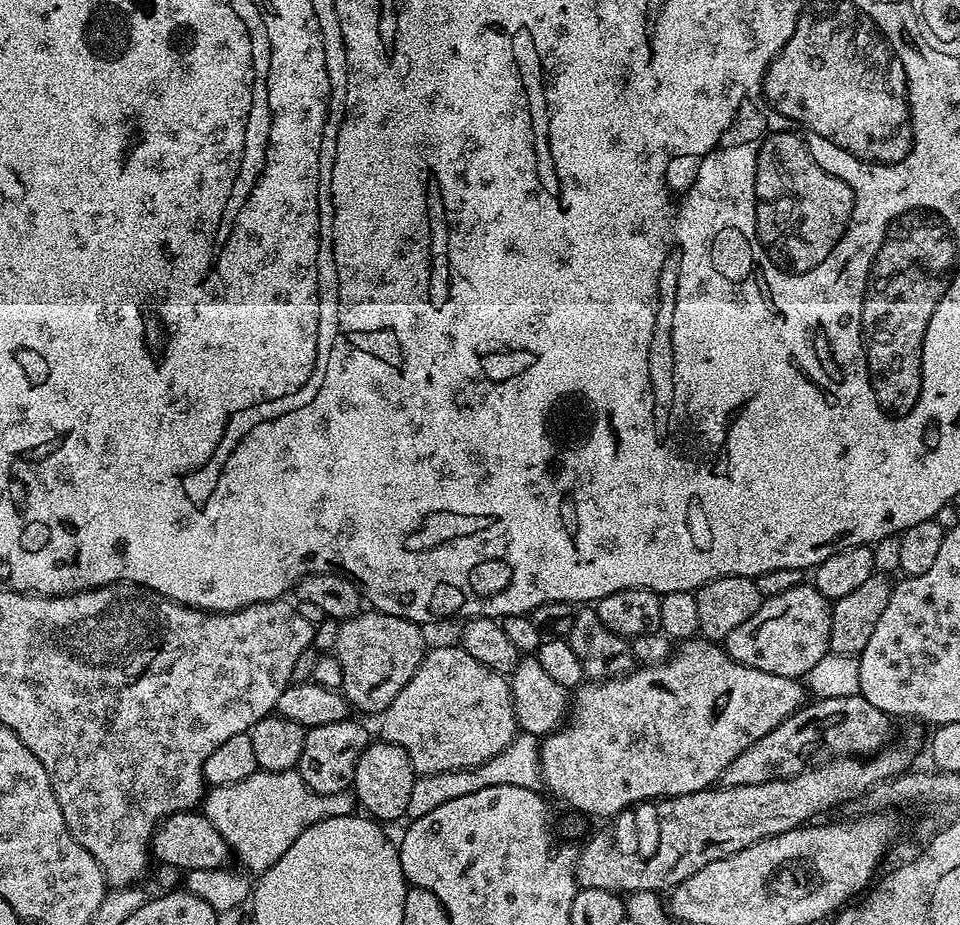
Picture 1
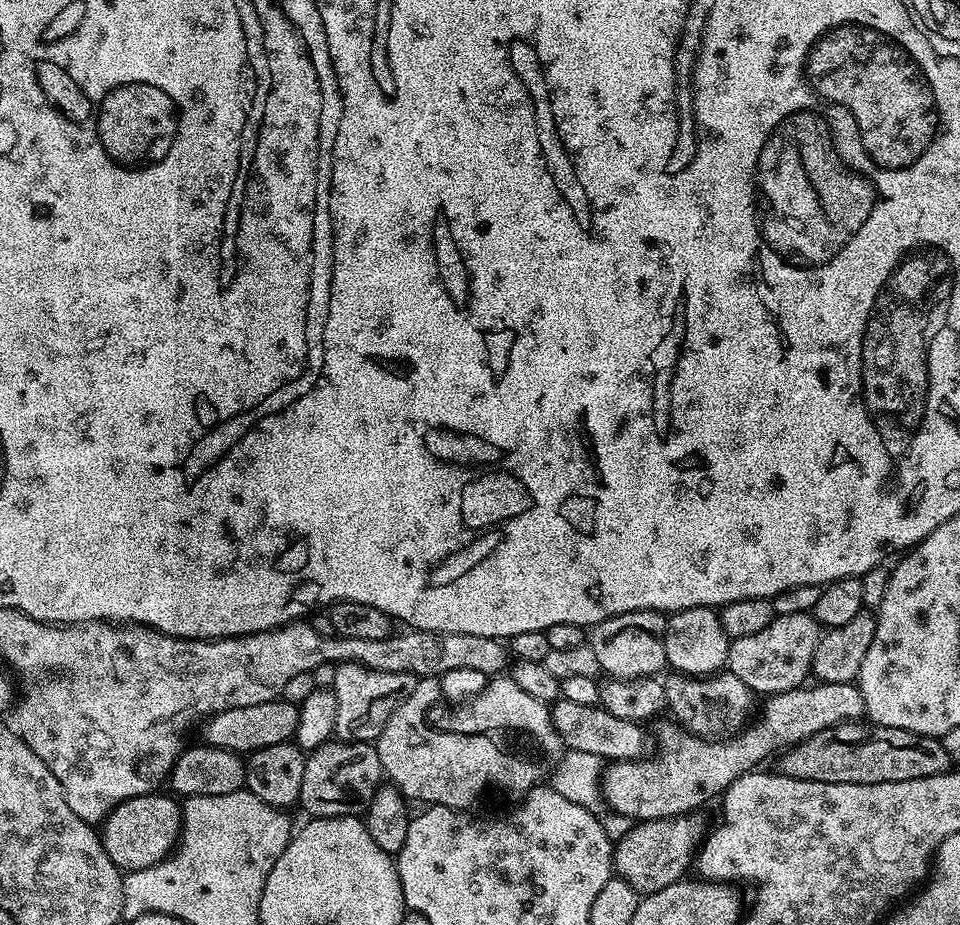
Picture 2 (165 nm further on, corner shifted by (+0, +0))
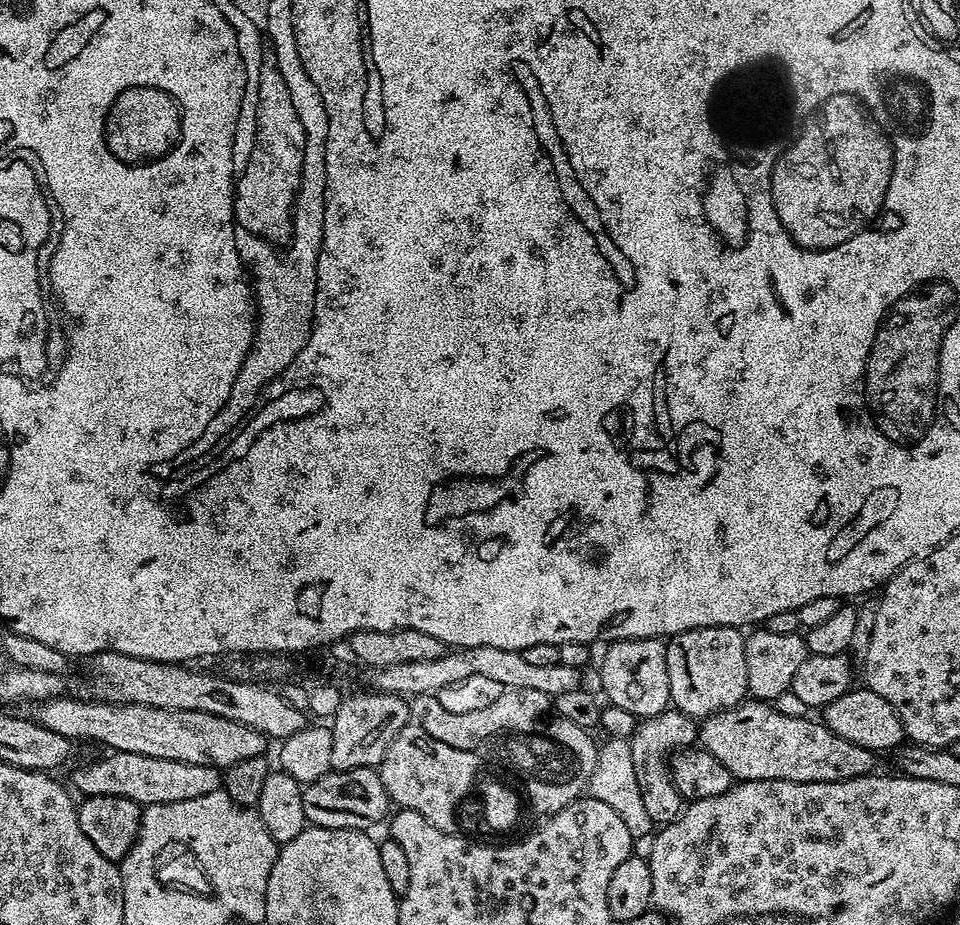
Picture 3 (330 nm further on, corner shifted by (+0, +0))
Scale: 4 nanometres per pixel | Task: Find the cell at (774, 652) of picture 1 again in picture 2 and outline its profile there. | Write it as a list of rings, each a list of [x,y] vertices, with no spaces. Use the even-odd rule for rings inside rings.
[[[811,612],[776,616],[770,622],[770,626],[766,626],[766,630],[762,630],[759,634],[749,634],[747,638],[738,638],[729,643],[727,671],[735,674],[741,682],[746,682],[746,686],[753,694],[760,695],[761,692],[761,697],[767,698],[779,692],[789,692],[801,687],[809,679],[814,662],[814,650],[818,650],[821,635],[820,623],[813,618]]]

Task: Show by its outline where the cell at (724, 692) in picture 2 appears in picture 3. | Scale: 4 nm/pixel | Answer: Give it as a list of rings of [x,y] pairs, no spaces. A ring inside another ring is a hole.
[[[755,698],[745,699],[743,702],[735,704],[734,707],[728,708],[724,712],[716,712],[713,716],[705,716],[698,724],[698,744],[710,754],[714,754],[714,758],[718,758],[718,762],[722,762],[722,766],[726,766],[726,770],[730,770],[733,781],[742,780],[785,780],[786,782],[838,782],[839,780],[849,780],[850,778],[858,778],[859,776],[870,776],[877,771],[876,760],[877,753],[866,750],[862,746],[854,746],[854,742],[846,742],[846,738],[838,738],[838,734],[834,734],[834,730],[830,730],[828,725],[823,722],[815,724],[812,718],[790,717],[782,714],[771,703]]]

